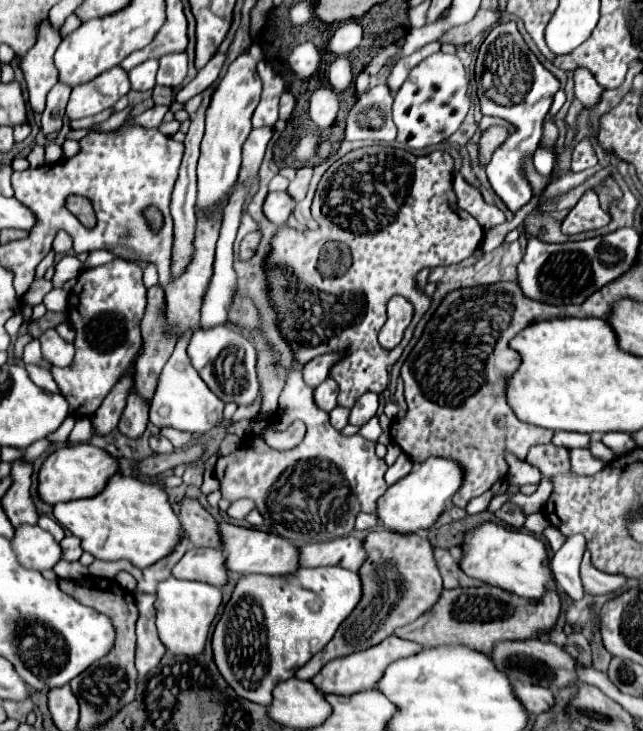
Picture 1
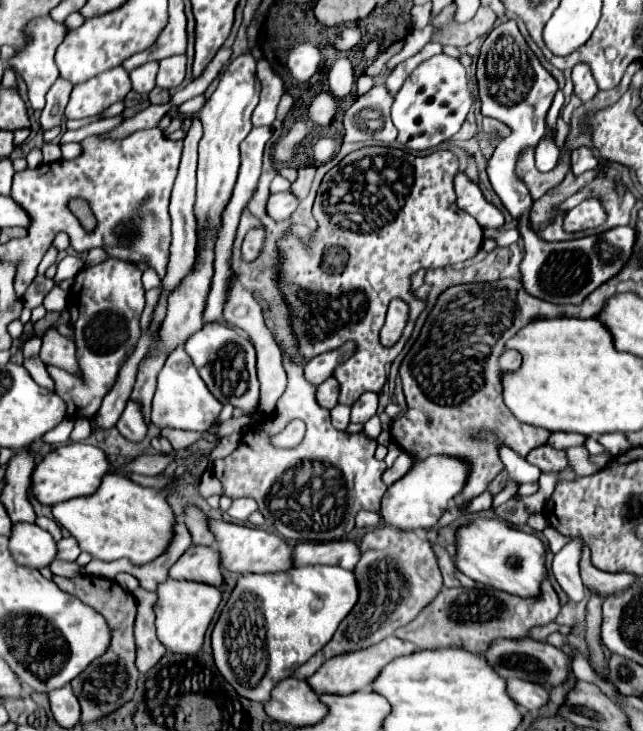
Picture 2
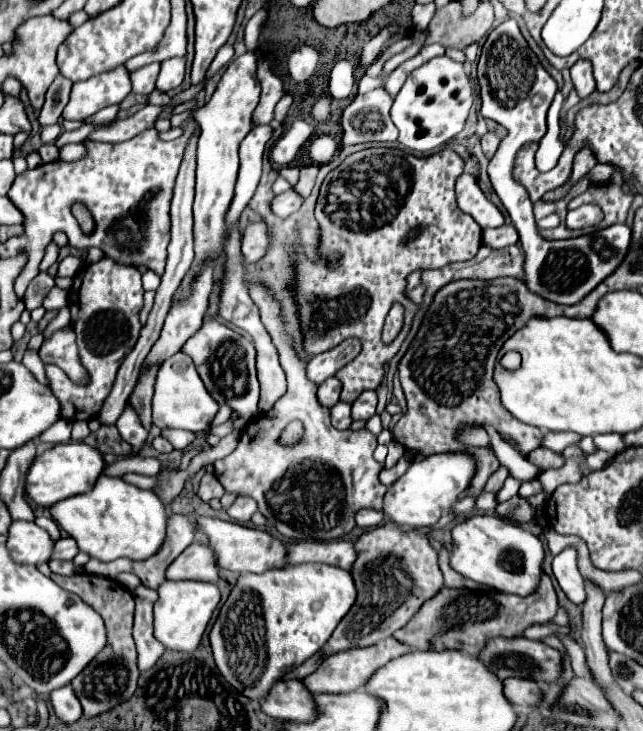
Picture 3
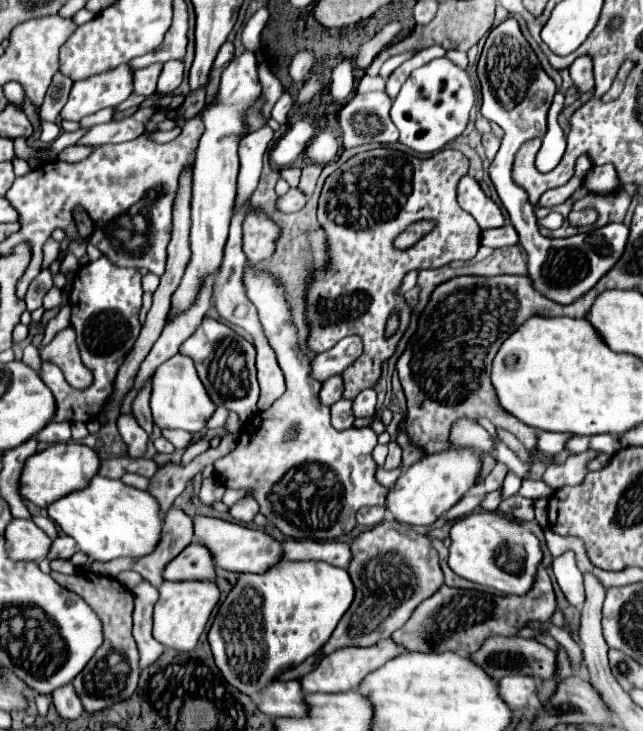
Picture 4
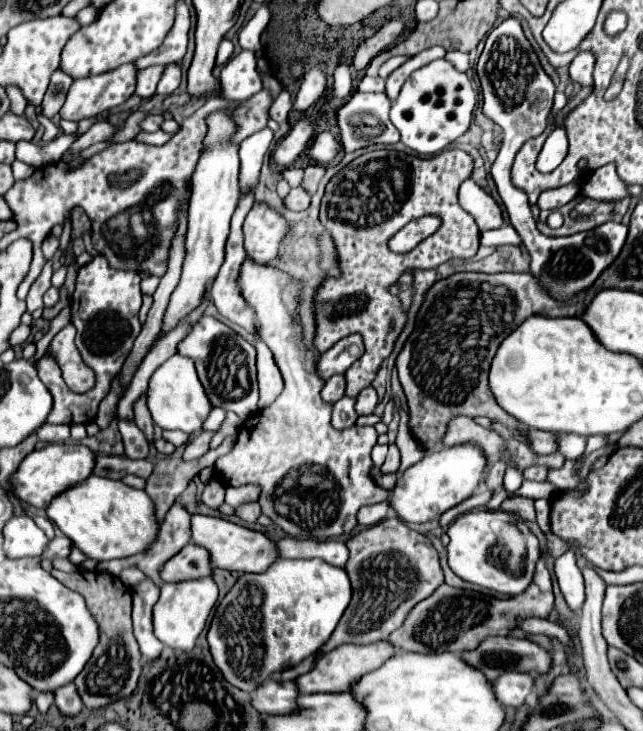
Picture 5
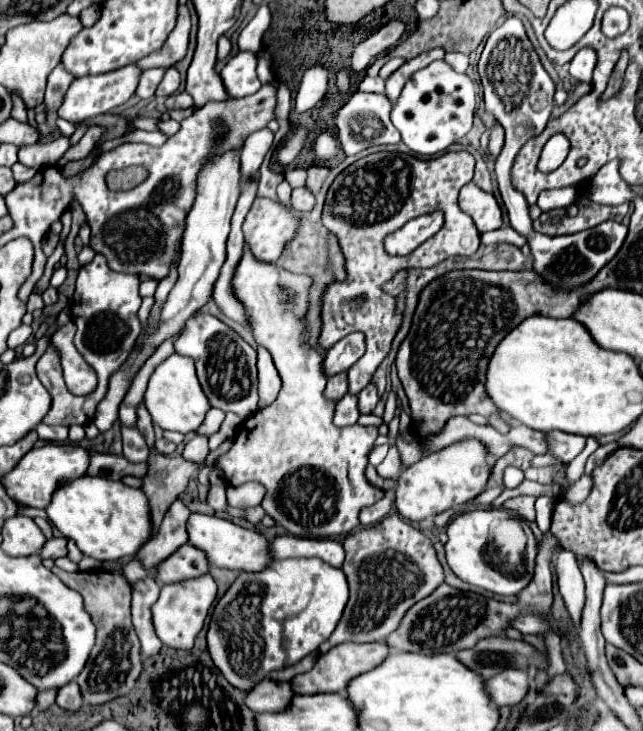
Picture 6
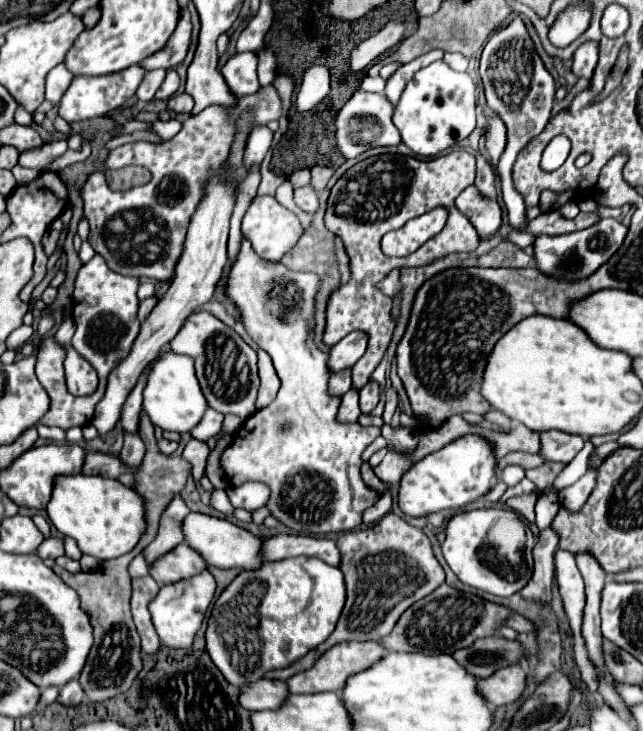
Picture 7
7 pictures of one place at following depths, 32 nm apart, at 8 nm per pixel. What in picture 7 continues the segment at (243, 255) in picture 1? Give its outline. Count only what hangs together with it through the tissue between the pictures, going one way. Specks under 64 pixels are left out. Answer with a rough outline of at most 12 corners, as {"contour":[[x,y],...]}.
{"contour":[[256,196],[242,232],[262,260],[278,262],[302,236],[298,216]]}

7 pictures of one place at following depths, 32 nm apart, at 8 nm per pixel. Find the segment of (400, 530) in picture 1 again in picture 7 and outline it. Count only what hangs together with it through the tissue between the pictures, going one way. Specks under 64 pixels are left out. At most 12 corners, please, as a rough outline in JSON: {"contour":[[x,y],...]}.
{"contour":[[464,436],[404,472],[398,506],[422,518],[494,482],[490,444]]}

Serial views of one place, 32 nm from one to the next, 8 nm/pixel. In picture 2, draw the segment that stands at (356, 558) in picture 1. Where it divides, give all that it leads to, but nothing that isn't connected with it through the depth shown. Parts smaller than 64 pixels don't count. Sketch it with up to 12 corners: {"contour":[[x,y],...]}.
{"contour":[[356,540],[298,544],[294,566],[342,566],[362,558]]}

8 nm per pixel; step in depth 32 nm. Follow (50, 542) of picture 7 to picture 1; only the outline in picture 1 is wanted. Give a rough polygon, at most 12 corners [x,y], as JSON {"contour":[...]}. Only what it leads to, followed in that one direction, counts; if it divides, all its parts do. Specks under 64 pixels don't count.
{"contour":[[74,534],[60,542],[64,560],[76,562],[84,554]]}

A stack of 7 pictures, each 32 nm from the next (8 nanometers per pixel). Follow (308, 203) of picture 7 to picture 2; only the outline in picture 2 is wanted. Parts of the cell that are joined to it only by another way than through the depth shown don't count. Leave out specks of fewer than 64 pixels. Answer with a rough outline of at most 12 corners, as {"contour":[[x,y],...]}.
{"contour":[[290,192],[270,194],[266,212],[282,222],[296,210],[298,200]]}

